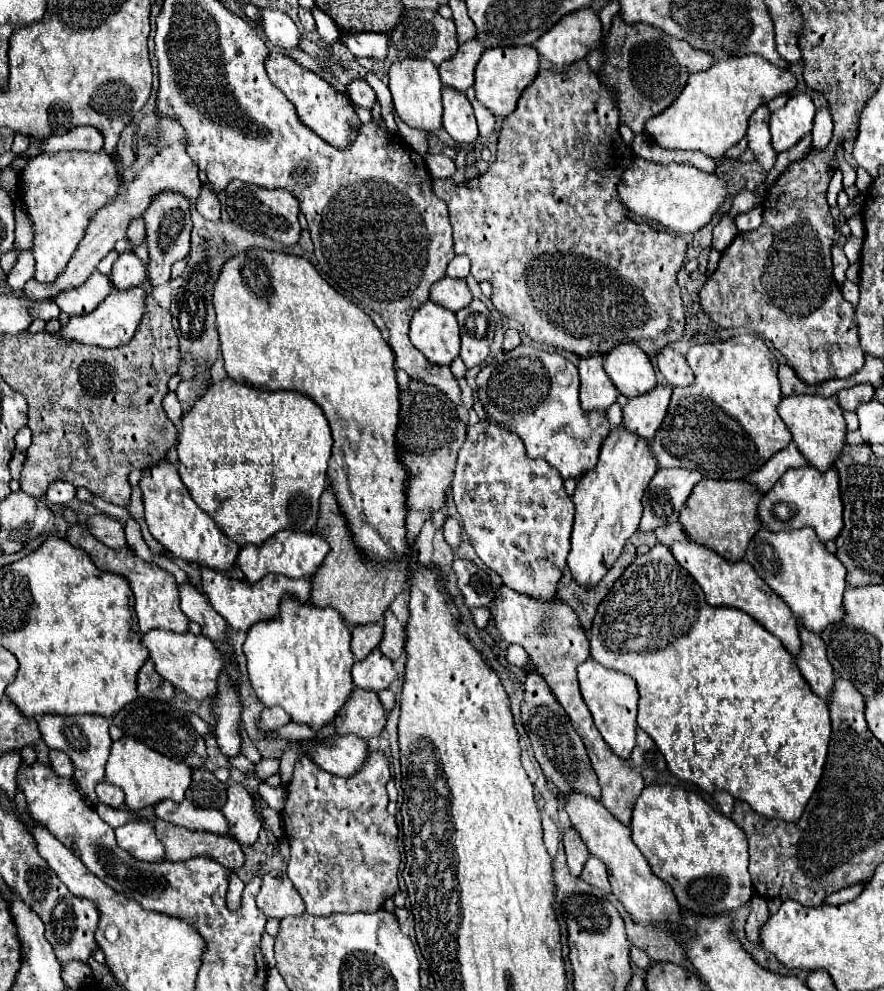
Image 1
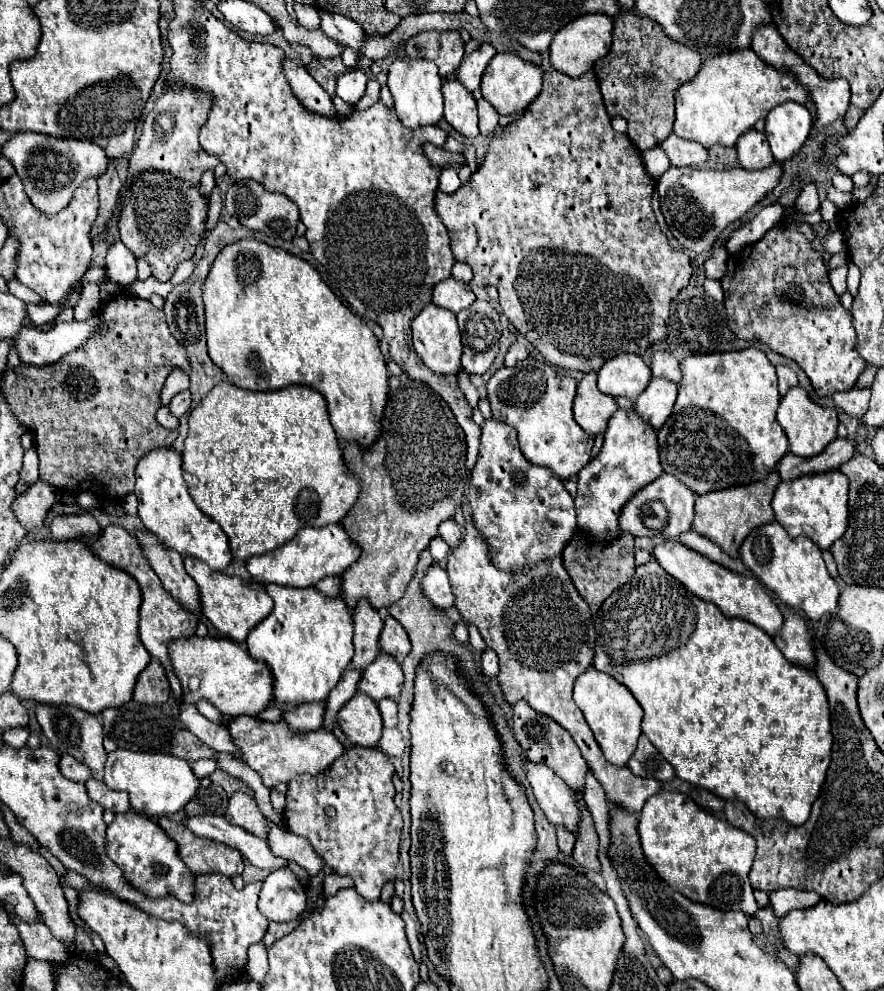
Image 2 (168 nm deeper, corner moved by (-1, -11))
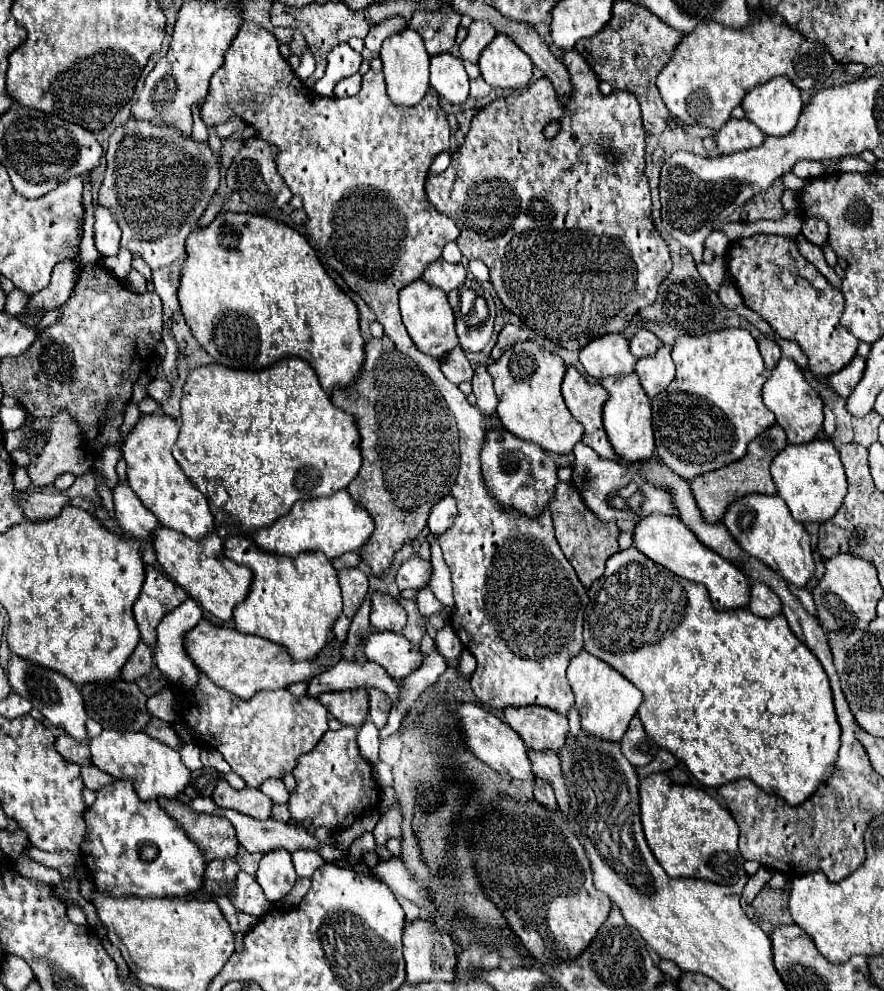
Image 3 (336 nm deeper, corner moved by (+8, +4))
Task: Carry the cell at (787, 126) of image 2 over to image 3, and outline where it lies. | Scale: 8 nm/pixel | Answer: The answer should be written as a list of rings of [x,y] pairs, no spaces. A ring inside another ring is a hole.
[[[775,77],[745,93],[741,107],[745,117],[765,135],[785,135],[795,129],[803,101],[787,77]]]

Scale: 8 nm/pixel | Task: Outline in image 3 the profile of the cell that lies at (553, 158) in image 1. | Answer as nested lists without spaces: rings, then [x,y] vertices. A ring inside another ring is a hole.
[[[575,49],[565,51],[563,63],[567,65],[567,69],[571,73],[571,83],[573,83],[573,99],[565,109],[559,105],[557,91],[553,89],[553,85],[551,85],[551,81],[547,77],[535,81],[521,95],[507,95],[507,97],[495,99],[491,105],[487,105],[485,109],[481,109],[473,117],[471,129],[469,129],[469,133],[465,137],[465,143],[451,155],[451,165],[439,175],[429,173],[427,183],[425,183],[425,191],[427,191],[427,197],[429,197],[431,205],[439,213],[455,219],[455,223],[459,225],[461,235],[457,239],[457,245],[459,245],[463,257],[483,261],[487,265],[491,276],[499,275],[499,277],[491,279],[491,283],[493,283],[501,303],[503,305],[533,305],[533,311],[519,309],[515,315],[519,315],[525,321],[525,325],[531,331],[535,331],[539,337],[547,337],[553,343],[557,343],[557,345],[561,345],[565,349],[579,351],[591,339],[597,339],[597,337],[607,335],[607,333],[625,331],[631,317],[641,307],[647,307],[647,305],[655,303],[657,289],[659,289],[661,281],[671,271],[671,257],[669,257],[669,249],[667,249],[665,241],[661,239],[659,231],[653,227],[653,219],[651,219],[651,195],[649,195],[647,177],[643,173],[643,169],[645,169],[645,129],[641,125],[641,109],[639,109],[639,103],[637,103],[635,95],[631,95],[627,91],[613,91],[611,95],[601,95],[601,91],[597,87],[599,81],[595,77],[593,69],[587,65],[587,61]],[[553,119],[561,119],[561,129],[553,139],[547,139],[543,135],[543,127]],[[605,147],[613,149],[617,153],[617,159],[607,157]],[[504,273],[509,273],[509,275],[513,273],[513,275],[519,277],[517,279],[517,289],[515,289],[515,279],[504,279]]]

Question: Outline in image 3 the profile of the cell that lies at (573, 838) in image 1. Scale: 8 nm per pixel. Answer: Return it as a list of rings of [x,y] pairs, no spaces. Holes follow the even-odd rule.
[[[535,779],[535,783],[533,783],[533,795],[535,795],[535,799],[537,799],[541,805],[545,805],[545,807],[549,807],[549,809],[557,809],[557,807],[555,807],[555,805],[557,805],[555,795],[551,793],[551,785],[547,785],[547,781]]]

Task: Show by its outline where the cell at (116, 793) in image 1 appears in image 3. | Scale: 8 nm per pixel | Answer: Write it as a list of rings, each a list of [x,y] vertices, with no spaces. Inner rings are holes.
[[[85,765],[81,767],[81,777],[83,777],[83,783],[87,789],[93,789],[93,791],[99,791],[103,785],[111,783],[113,777],[101,769],[97,769],[95,765]]]

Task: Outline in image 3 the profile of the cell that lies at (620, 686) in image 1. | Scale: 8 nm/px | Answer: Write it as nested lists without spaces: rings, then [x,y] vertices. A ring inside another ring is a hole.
[[[581,649],[579,655],[575,655],[575,659],[571,659],[567,669],[567,679],[575,693],[575,705],[581,715],[581,727],[595,737],[621,741],[621,737],[629,727],[629,721],[643,703],[643,693],[631,681],[627,681],[619,671],[615,671],[605,661],[593,657],[585,649]]]

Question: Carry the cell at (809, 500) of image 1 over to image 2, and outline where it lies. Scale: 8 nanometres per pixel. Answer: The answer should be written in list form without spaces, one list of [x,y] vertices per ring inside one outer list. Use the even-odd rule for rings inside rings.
[[[838,470],[824,474],[810,474],[792,482],[780,482],[774,492],[776,522],[792,536],[808,536],[822,550],[828,550],[844,532],[848,524],[848,478]]]

